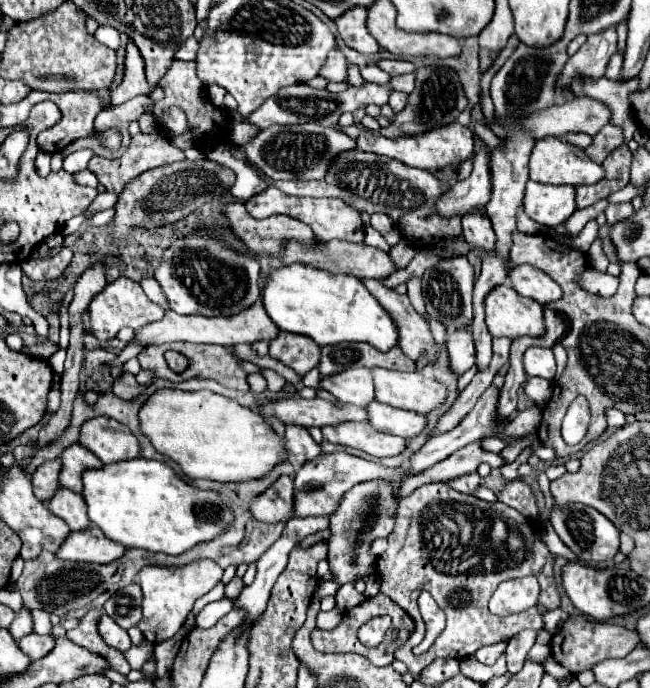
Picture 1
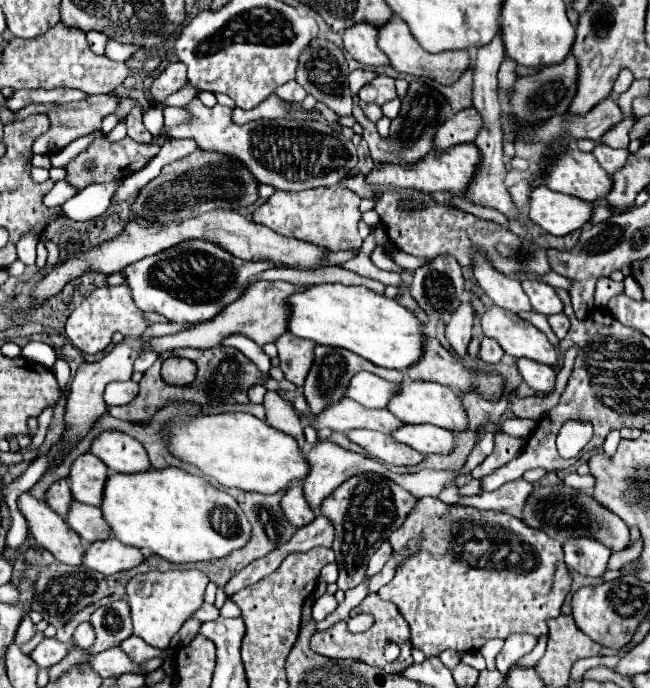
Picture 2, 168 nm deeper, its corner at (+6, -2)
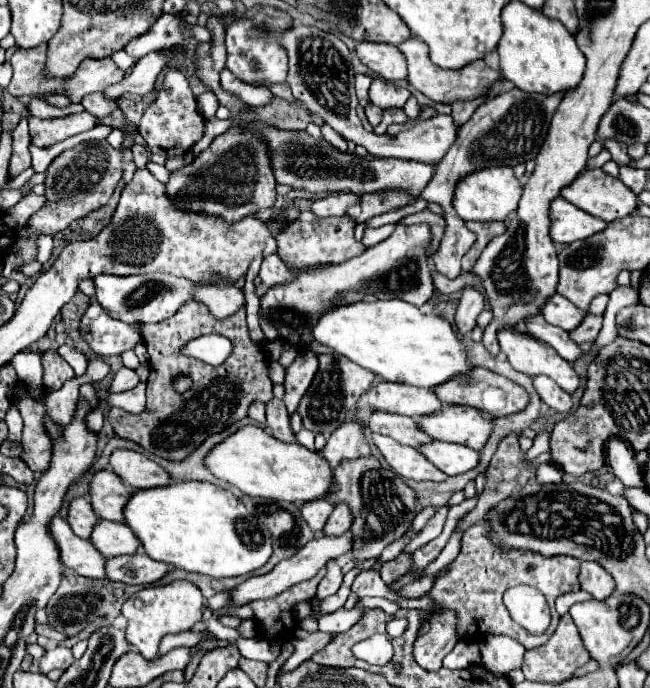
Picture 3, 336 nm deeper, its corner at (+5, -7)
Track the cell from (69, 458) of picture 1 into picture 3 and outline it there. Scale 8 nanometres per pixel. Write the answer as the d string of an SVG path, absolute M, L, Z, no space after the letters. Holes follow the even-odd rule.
M100 470L90 484L90 502L100 518L124 524L124 504L128 504L132 492L134 488L124 484L112 470Z

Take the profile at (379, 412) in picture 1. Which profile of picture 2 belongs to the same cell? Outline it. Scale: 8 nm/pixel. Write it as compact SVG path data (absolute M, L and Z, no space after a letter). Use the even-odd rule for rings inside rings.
M405 423L399 429L391 431L391 437L425 455L427 453L449 453L453 449L451 431L441 429L441 427L431 427L431 425Z

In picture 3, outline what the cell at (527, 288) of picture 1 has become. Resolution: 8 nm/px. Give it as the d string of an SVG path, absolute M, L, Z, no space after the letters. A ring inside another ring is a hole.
M554 294L542 308L542 316L544 320L548 320L548 324L564 328L566 332L572 332L582 324L586 312L580 312L580 308L576 308L568 298Z

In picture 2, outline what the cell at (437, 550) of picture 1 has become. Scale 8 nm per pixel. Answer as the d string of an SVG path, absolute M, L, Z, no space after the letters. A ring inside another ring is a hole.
M421 497L417 501L417 505L413 507L411 515L407 515L405 523L393 531L389 535L389 543L391 543L391 549L393 553L403 553L403 549L407 549L407 543L417 539L421 545L419 545L419 551L413 553L413 555L405 555L401 565L397 567L395 571L395 577L383 585L377 595L385 601L391 601L397 605L397 609L401 611L401 615L405 617L405 621L409 623L409 629L411 629L411 645L419 651L425 653L425 657L437 657L439 653L443 653L445 649L453 649L453 651L477 651L481 649L489 639L507 639L511 633L531 633L535 637L543 637L547 635L547 621L553 619L553 617L559 617L559 611L561 611L561 605L571 589L571 577L569 577L569 571L565 567L565 561L563 561L563 547L559 541L551 539L545 531L539 531L539 529L533 529L533 527L527 527L527 523L523 523L521 519L513 517L513 515L507 515L507 513L499 513L499 511L479 511L479 509L473 509L473 507L463 507L459 503L455 505L447 505L443 501L439 501L437 497Z

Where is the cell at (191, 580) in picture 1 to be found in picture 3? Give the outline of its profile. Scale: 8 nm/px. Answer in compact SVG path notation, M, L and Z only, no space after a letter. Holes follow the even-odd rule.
M176 580L166 586L146 586L140 592L132 594L122 606L122 616L128 620L126 640L132 646L136 646L136 650L146 660L152 660L156 658L158 644L166 634L190 630L196 622L202 620L202 606L204 606L204 596L192 582Z

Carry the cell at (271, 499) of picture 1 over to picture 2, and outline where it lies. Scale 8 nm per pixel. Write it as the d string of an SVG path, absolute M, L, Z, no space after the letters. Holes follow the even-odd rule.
M295 485L295 487L289 487L285 491L285 495L281 497L281 503L279 503L283 515L287 515L287 521L295 527L301 527L301 525L307 525L313 521L315 513L309 509L305 497L303 497L303 489L301 485Z

